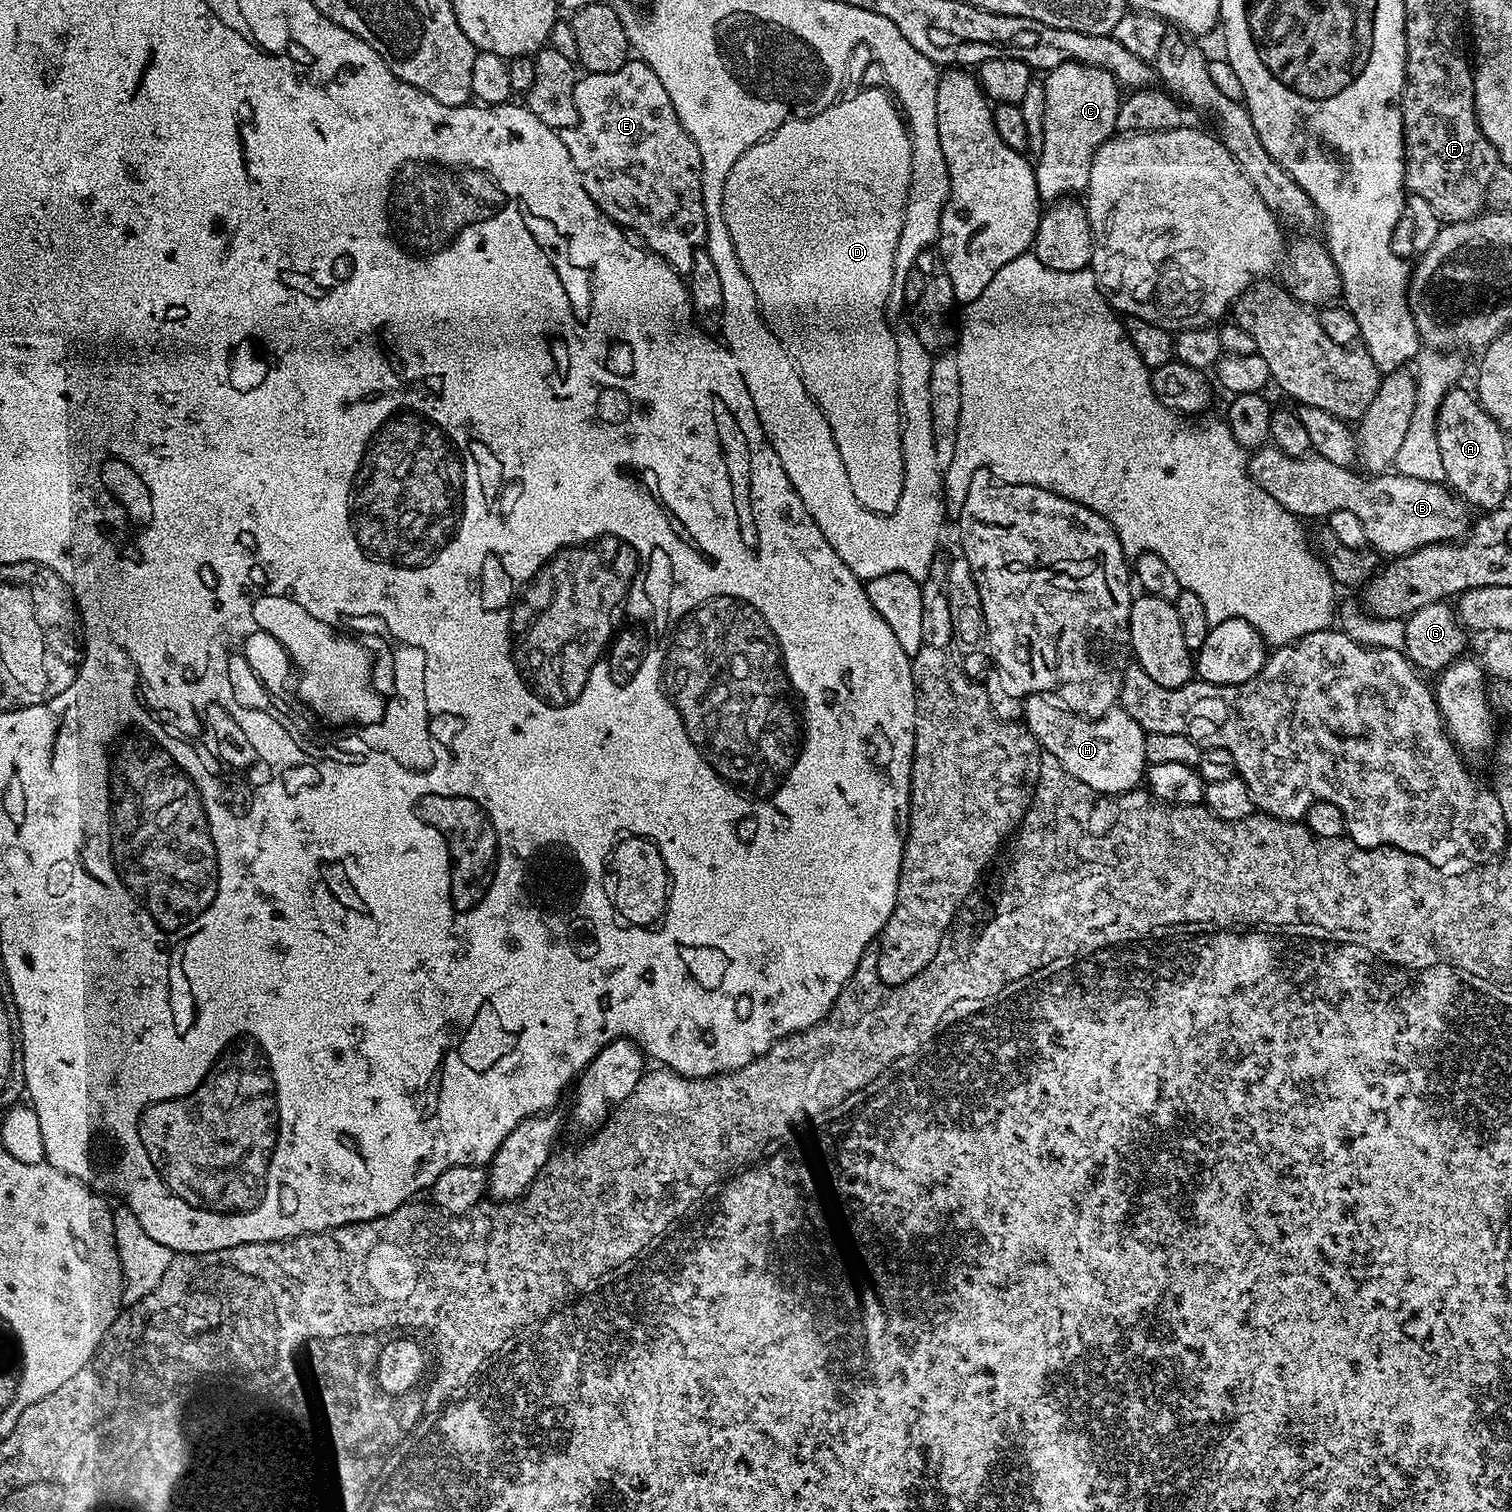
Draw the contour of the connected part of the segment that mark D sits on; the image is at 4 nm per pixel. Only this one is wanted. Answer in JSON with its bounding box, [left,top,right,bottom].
[722,92,908,516]

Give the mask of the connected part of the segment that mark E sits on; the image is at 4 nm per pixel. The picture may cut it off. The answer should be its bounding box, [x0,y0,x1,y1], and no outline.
[562,58,706,274]

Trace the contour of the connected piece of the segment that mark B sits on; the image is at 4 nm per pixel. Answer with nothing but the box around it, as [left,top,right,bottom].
[1248,446,1469,557]

